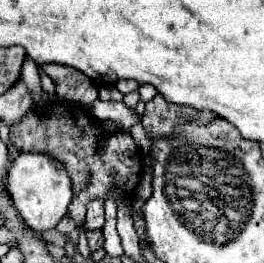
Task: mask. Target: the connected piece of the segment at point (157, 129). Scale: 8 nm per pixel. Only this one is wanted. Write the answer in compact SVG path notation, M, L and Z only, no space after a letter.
M156 94L150 102L146 102L142 126L148 134L148 138L156 140L156 138L168 138L168 134L174 134L176 126L182 126L184 122L208 124L208 122L214 122L216 118L218 116L214 112L170 104L164 100L162 94Z

